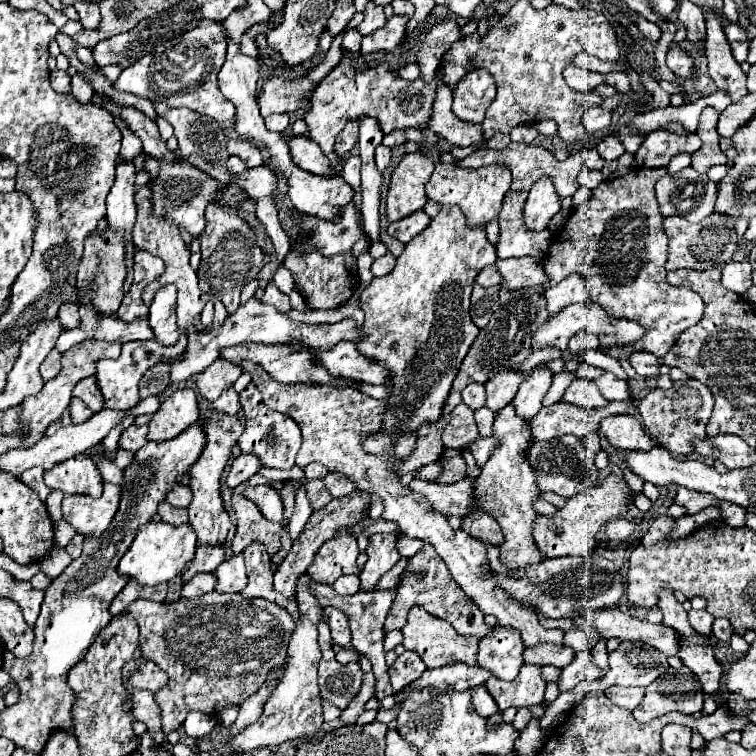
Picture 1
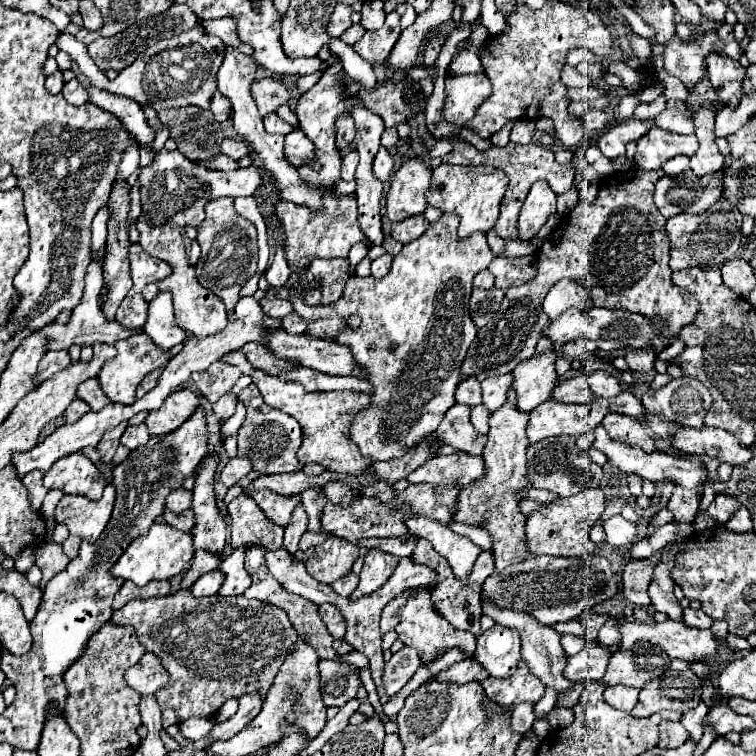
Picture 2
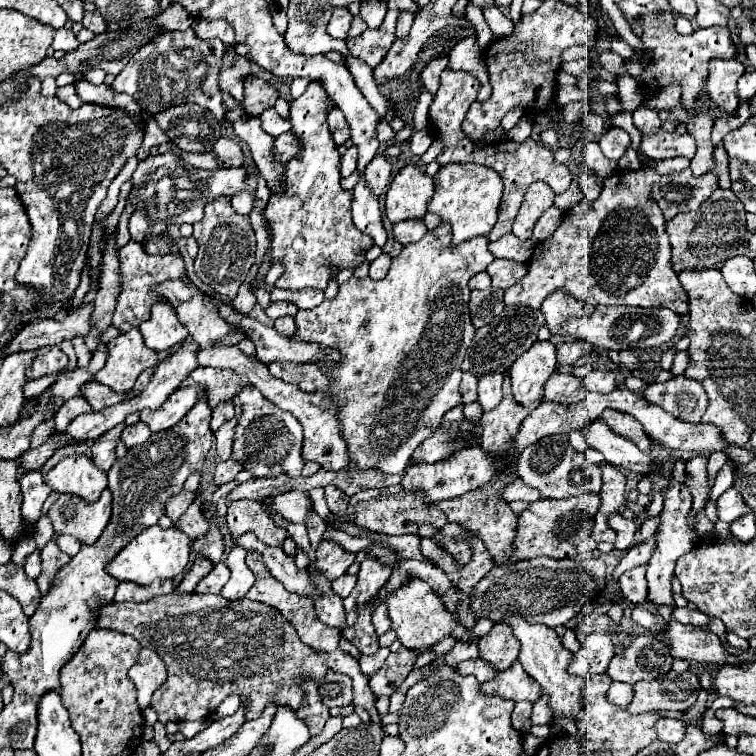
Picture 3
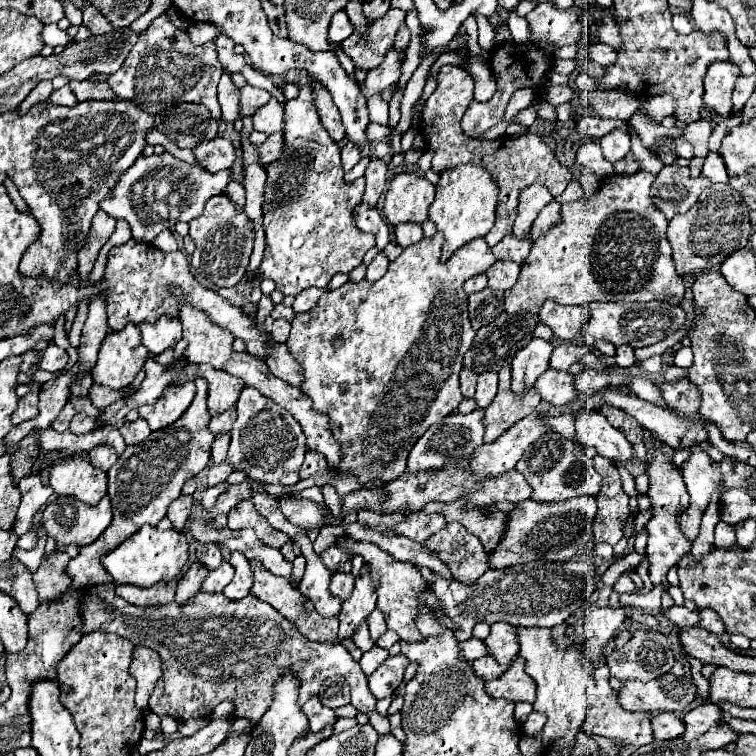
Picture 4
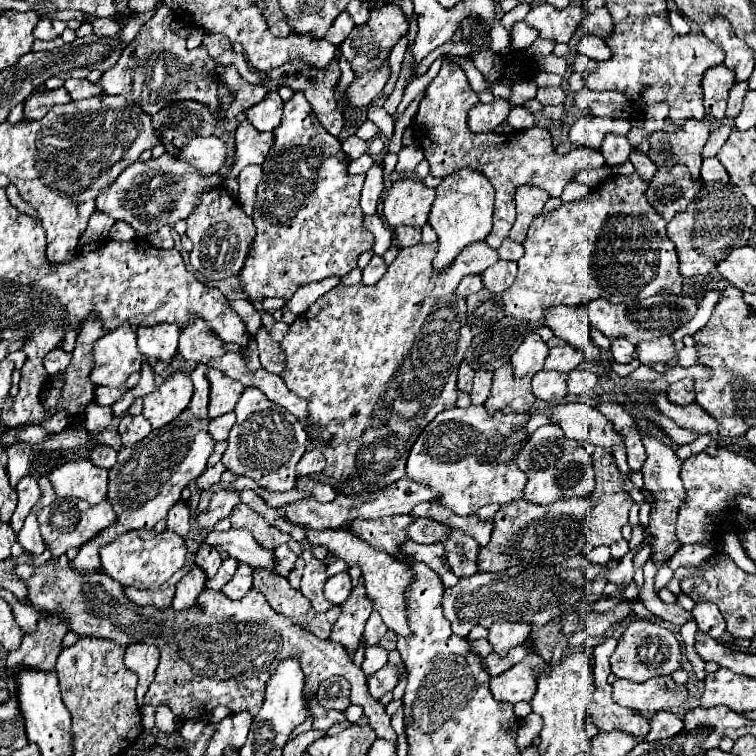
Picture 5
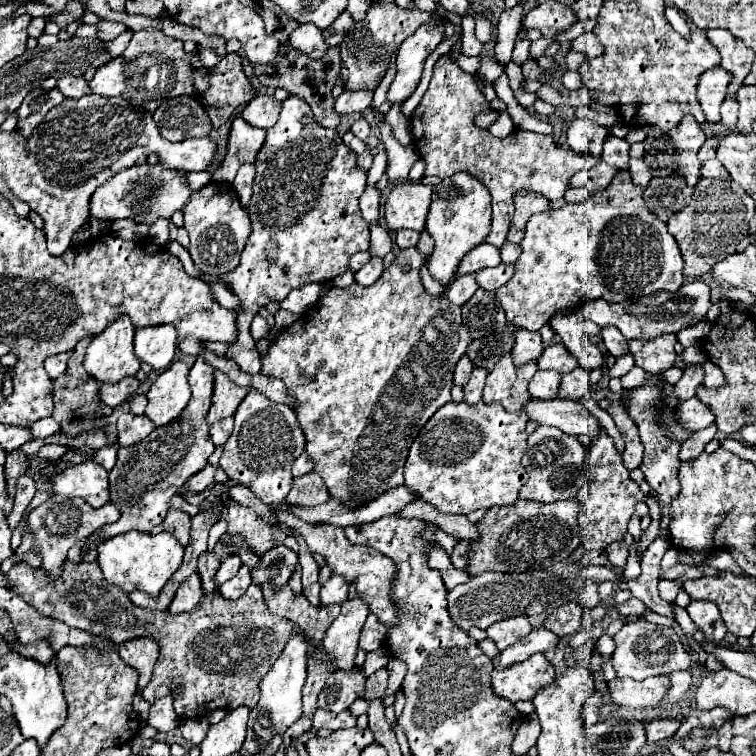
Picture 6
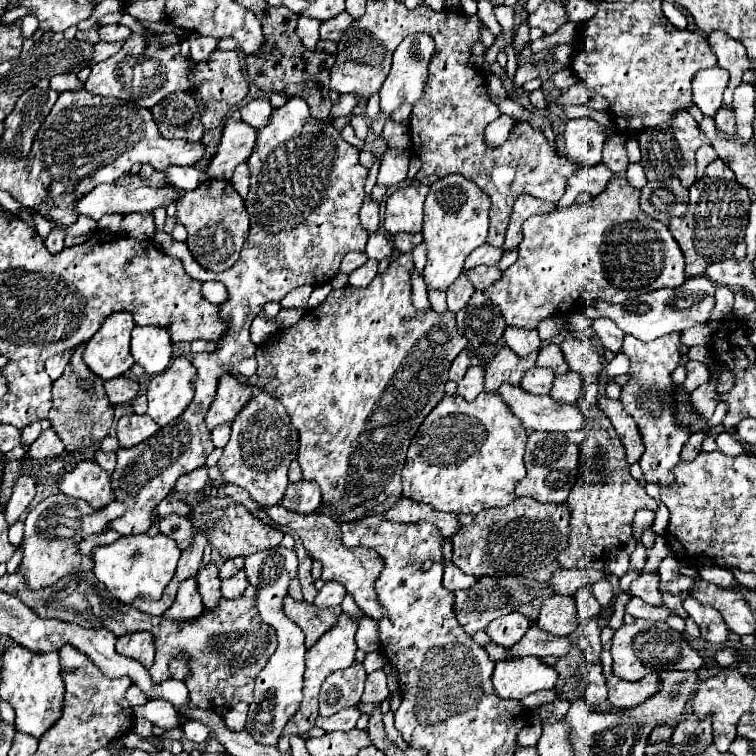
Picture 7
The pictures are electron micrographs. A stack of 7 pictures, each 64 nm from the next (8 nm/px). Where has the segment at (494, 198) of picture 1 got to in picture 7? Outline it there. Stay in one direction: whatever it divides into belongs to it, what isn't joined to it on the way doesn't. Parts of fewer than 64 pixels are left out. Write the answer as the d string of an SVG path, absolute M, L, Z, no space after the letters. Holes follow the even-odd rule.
M450 174L430 186L424 208L422 236L428 246L428 264L424 268L424 280L430 288L446 290L464 270L466 256L486 242L490 198L462 174Z

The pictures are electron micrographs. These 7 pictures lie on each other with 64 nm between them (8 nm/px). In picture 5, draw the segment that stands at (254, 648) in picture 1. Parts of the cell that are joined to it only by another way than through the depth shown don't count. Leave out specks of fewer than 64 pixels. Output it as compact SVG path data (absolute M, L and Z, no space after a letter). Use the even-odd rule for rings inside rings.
M60 556L60 560L48 560L38 568L22 564L18 566L18 576L28 580L32 606L36 610L64 612L76 634L110 638L120 646L134 642L154 644L162 658L158 676L154 678L144 702L150 706L166 704L180 720L208 716L218 704L228 706L232 712L246 710L256 716L264 704L268 678L276 672L276 666L282 660L296 656L306 678L306 698L308 694L316 694L322 680L330 676L344 676L350 682L352 704L362 706L378 738L396 742L390 716L384 712L380 702L368 694L366 676L352 662L348 652L344 652L344 646L332 640L318 640L316 636L302 632L302 628L292 620L274 612L256 590L250 590L242 600L230 600L222 592L204 590L192 608L158 610L154 606L132 604L124 596L122 584L104 572L94 572L94 576L76 572L70 568L66 556Z

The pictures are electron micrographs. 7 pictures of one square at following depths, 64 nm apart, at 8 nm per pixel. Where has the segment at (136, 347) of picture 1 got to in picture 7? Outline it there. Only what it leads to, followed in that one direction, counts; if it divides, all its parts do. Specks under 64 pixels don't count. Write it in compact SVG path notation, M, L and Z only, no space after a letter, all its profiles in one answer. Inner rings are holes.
M116 312L116 316L108 316L100 332L86 342L86 350L82 354L84 364L102 380L124 376L134 366L134 358L130 354L130 332L132 314Z

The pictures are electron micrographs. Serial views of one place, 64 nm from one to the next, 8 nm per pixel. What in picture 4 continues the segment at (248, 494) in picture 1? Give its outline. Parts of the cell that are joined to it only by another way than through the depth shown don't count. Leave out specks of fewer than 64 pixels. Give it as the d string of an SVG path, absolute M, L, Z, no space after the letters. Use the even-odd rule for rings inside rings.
M282 496L278 500L278 506L282 514L296 526L302 526L306 530L316 528L316 526L326 526L326 518L322 516L322 508L314 504L312 500L306 498L296 498L296 496Z

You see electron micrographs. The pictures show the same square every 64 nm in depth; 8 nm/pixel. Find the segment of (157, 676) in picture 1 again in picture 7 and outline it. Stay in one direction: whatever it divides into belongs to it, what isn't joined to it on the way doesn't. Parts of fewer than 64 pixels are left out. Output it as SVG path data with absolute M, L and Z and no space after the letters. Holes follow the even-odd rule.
M136 632L132 636L122 636L116 642L116 652L120 656L128 656L136 662L140 662L146 670L152 666L154 662L154 636L148 632Z

